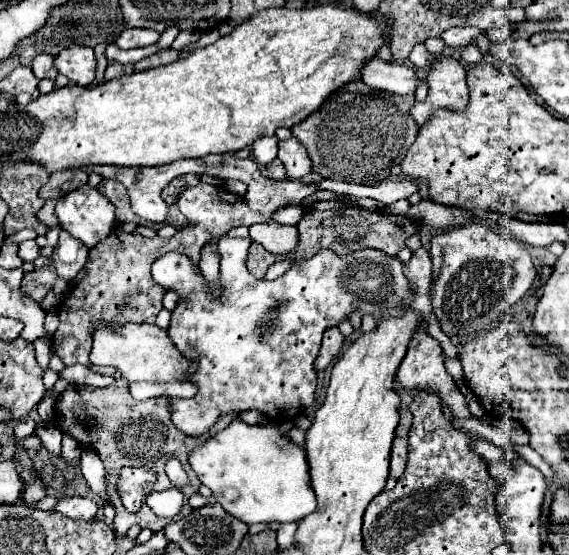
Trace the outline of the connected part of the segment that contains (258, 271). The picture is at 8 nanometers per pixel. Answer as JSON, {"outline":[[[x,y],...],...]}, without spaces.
{"outline":[[[251,243],[249,247],[249,257],[247,257],[247,269],[255,279],[263,279],[269,265],[275,263],[275,253],[267,251],[263,245]]]}

